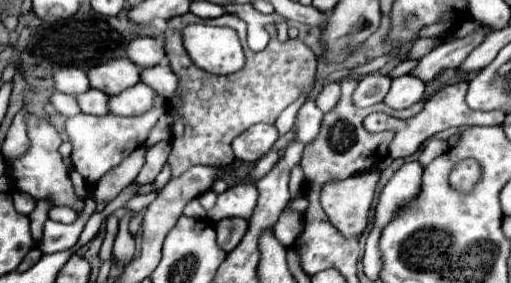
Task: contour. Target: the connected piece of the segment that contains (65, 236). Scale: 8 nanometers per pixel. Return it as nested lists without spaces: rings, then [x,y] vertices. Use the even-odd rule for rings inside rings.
[[[86,188],[86,200],[84,202],[86,202],[84,212],[72,224],[58,224],[58,222],[46,220],[44,230],[42,230],[42,242],[38,245],[44,254],[52,254],[76,246],[76,242],[78,242],[78,238],[80,238],[80,234],[84,230],[86,220],[90,218],[90,214],[96,208],[94,190],[92,188]]]

